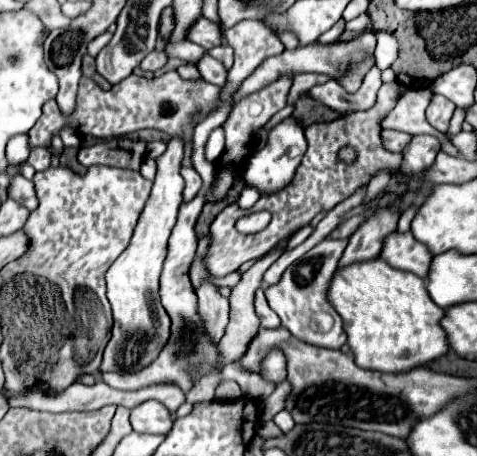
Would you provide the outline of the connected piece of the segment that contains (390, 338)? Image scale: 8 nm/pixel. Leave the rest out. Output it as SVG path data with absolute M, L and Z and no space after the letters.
M383 259L337 269L327 287L327 299L343 319L353 359L363 369L401 373L449 353L447 335L439 325L443 309L431 301L425 281L409 271L389 267Z

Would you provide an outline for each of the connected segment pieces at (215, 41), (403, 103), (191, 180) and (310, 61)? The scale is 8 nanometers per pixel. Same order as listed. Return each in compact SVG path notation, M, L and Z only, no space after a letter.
M199 17L199 21L195 21L195 25L191 25L191 29L187 29L187 39L191 43L197 43L205 49L211 49L211 47L217 47L221 45L221 29L219 25L211 23L209 19L205 17Z
M409 89L397 103L397 107L383 119L385 129L397 129L411 135L431 134L441 141L441 150L452 156L458 156L458 149L425 119L425 109L433 97L431 89Z
M183 167L183 169L181 169L181 175L183 175L183 179L185 179L183 201L191 201L191 199L199 193L199 189L201 189L203 181L201 181L199 173L197 173L193 167Z
M365 33L359 39L347 41L347 43L329 43L329 45L307 45L307 47L297 47L293 51L283 51L281 55L269 57L265 59L251 77L247 77L243 81L243 85L239 87L239 93L235 95L235 101L239 101L241 97L245 97L247 93L253 93L265 85L269 85L271 81L275 81L279 75L283 73L323 73L329 79L337 81L337 77L343 77L343 71L347 71L355 61L363 61L363 57L373 55L375 51L375 35L373 33Z

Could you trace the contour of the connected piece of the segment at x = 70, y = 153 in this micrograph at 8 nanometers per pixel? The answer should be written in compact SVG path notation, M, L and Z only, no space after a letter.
M65 147L63 153L61 153L61 157L59 157L59 161L61 161L63 165L71 167L71 169L77 171L77 173L85 173L85 171L87 171L87 169L77 161L77 149L73 149L73 147Z

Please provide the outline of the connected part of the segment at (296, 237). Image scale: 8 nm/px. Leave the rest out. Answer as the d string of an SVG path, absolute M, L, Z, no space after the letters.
M307 225L296 232L288 241L285 251L289 251L297 247L297 245L303 243L303 241L305 241L313 233L313 230L314 229L311 227L311 225Z

